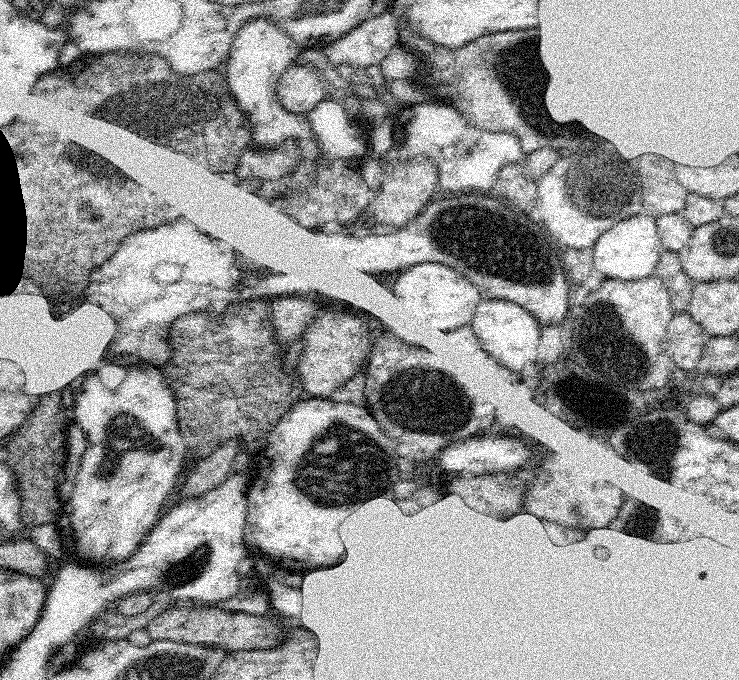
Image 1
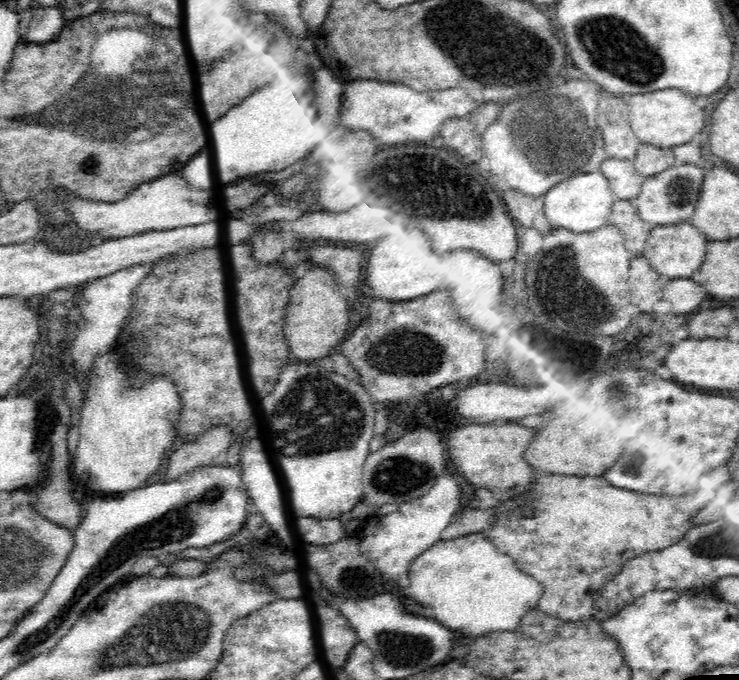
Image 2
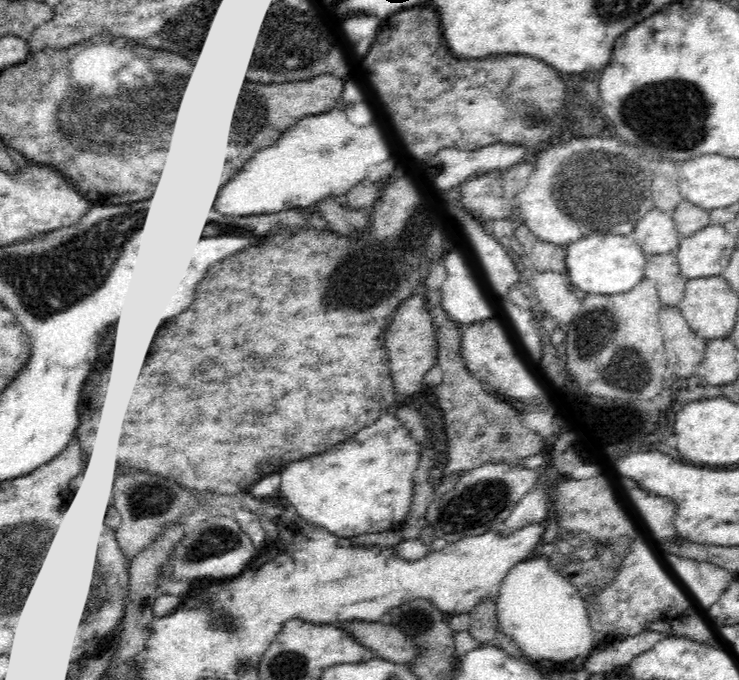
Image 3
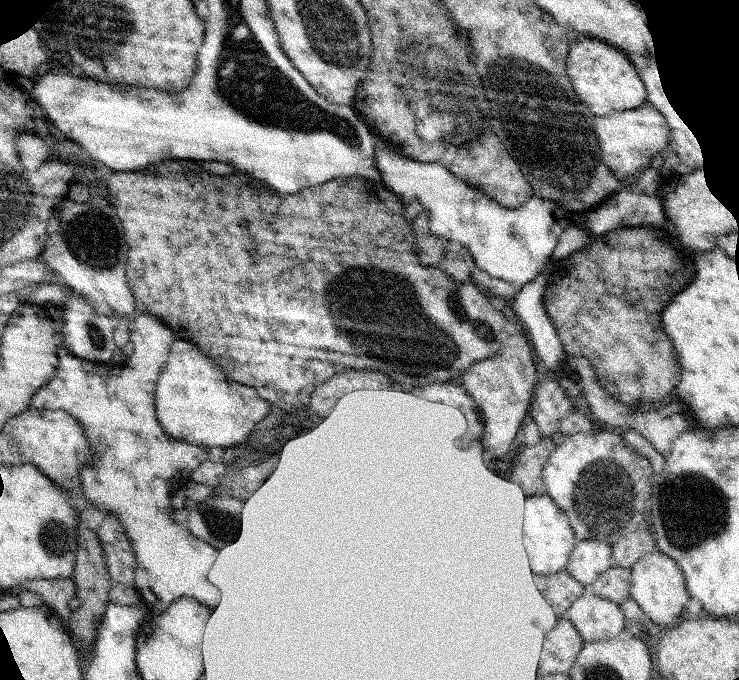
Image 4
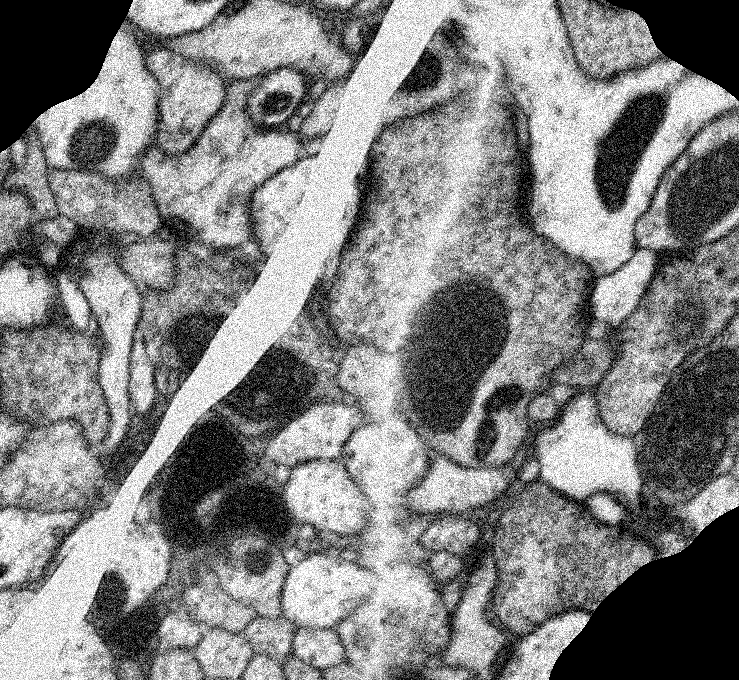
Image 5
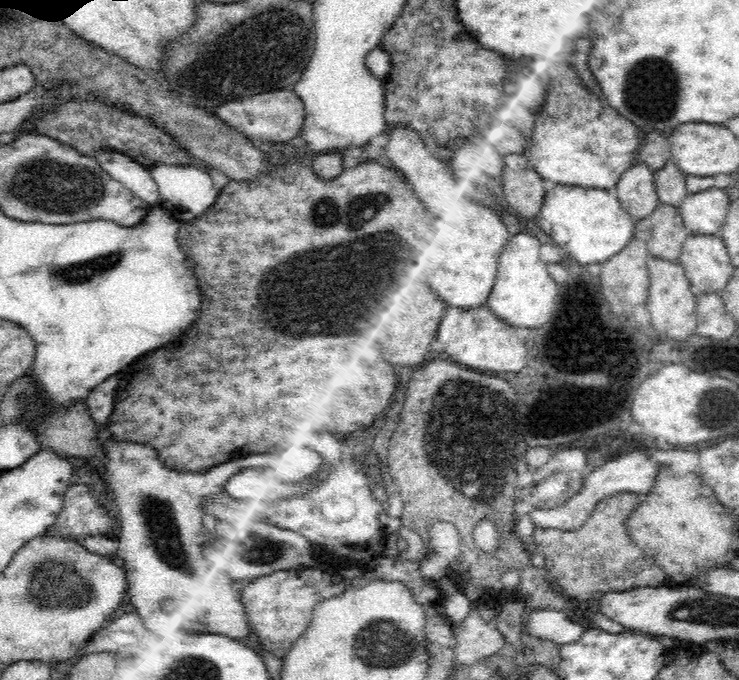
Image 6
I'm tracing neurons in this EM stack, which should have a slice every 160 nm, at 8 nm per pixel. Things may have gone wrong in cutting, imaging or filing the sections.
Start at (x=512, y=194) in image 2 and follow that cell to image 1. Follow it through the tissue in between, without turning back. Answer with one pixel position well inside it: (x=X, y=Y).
(x=579, y=263)

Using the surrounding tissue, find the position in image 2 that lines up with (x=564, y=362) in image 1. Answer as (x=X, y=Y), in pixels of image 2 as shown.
(x=521, y=318)

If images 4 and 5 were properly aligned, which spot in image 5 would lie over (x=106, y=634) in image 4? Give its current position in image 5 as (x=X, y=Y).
(x=14, y=216)

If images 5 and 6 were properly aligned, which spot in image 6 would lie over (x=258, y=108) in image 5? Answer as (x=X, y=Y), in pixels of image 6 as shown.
(x=248, y=552)

